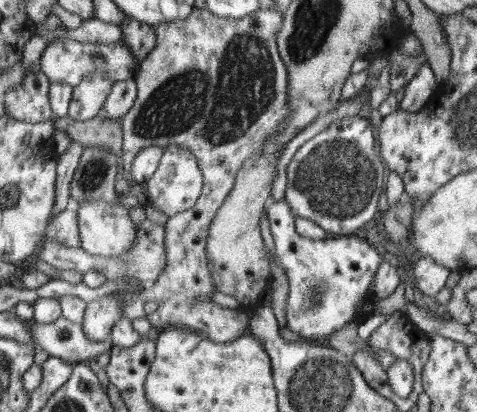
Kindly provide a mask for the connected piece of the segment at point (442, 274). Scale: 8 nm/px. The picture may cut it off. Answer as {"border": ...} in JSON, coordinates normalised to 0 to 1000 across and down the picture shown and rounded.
{"border":[[[889,626],[866,648],[862,675],[889,714],[910,721],[935,694],[943,660],[941,650],[910,636],[906,626]]]}

